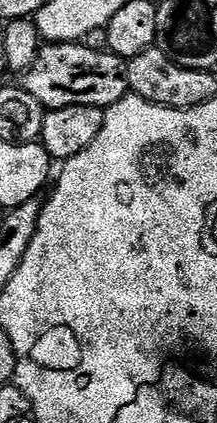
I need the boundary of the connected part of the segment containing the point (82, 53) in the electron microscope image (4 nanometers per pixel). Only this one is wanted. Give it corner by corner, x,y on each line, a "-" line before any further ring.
46,43
36,55
36,63
20,81
21,88
40,99
47,111
60,107
100,107
107,110
128,96
126,61
116,54
86,43

